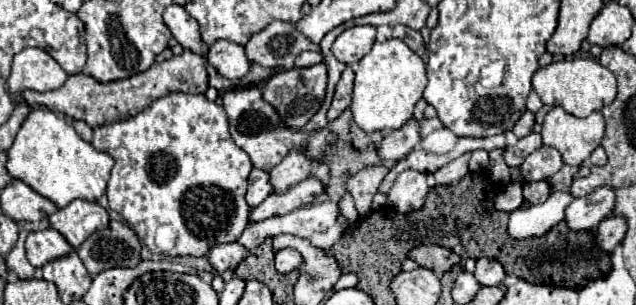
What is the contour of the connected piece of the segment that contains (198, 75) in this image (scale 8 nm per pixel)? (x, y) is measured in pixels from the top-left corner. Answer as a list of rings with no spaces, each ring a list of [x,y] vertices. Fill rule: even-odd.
[[[184,50],[180,56],[172,56],[170,60],[152,64],[146,72],[124,78],[124,80],[102,84],[98,80],[92,80],[92,76],[74,74],[74,76],[68,76],[68,80],[64,82],[62,88],[52,90],[52,92],[42,92],[42,94],[28,90],[22,94],[22,100],[28,102],[30,106],[46,106],[58,114],[68,116],[68,118],[84,120],[88,126],[96,128],[100,124],[122,120],[124,116],[134,116],[144,106],[148,106],[150,102],[154,102],[160,96],[166,96],[170,92],[198,94],[198,92],[206,92],[206,88],[208,88],[208,74],[206,74],[204,58],[192,50]],[[180,76],[186,78],[184,84],[178,82]]]

